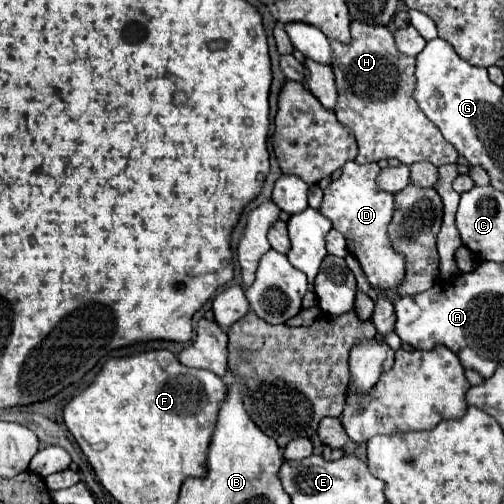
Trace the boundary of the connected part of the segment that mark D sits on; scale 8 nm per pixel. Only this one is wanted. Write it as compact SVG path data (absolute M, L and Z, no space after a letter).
M347 162L343 166L343 174L333 180L323 190L323 202L321 202L321 214L327 216L335 230L339 230L347 240L347 250L359 260L369 284L377 290L389 290L397 288L405 276L405 258L399 256L389 242L387 226L391 222L395 202L393 194L379 190L377 176L381 172L381 166L377 162L371 164L355 164Z

